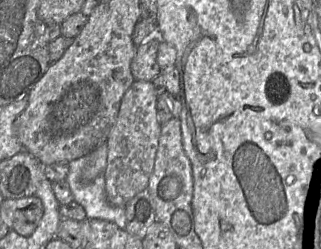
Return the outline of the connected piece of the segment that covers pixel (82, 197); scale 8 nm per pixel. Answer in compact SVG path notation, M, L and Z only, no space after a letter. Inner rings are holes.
M87 155L68 163L69 171L65 181L69 185L74 201L84 208L87 219L113 222L119 228L125 229L126 209L108 203L104 174L99 175L88 185L83 185L80 182L80 174L86 162Z

